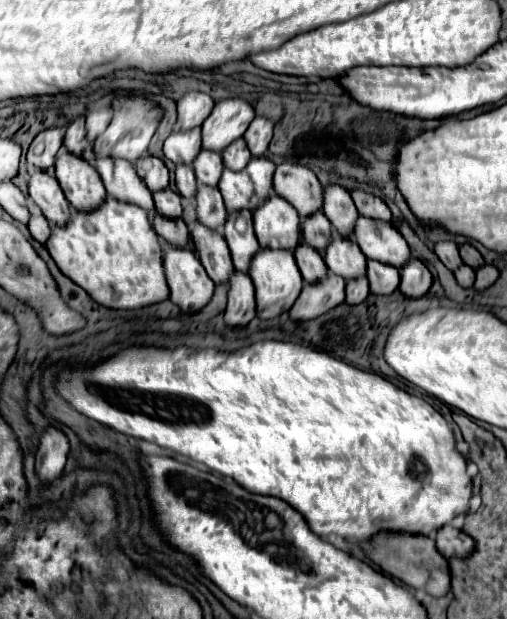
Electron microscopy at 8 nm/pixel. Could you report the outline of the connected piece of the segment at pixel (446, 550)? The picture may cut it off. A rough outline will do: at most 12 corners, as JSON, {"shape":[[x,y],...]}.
{"shape":[[446,524],[436,532],[442,556],[466,558],[474,540]]}

